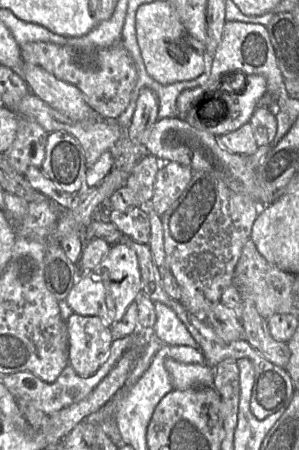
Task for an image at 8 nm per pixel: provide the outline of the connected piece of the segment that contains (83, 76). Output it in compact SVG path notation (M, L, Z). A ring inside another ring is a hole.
M29 42L19 48L24 63L39 66L58 80L78 88L88 105L100 117L117 121L128 106L137 82L137 70L121 42L109 48L83 48Z

